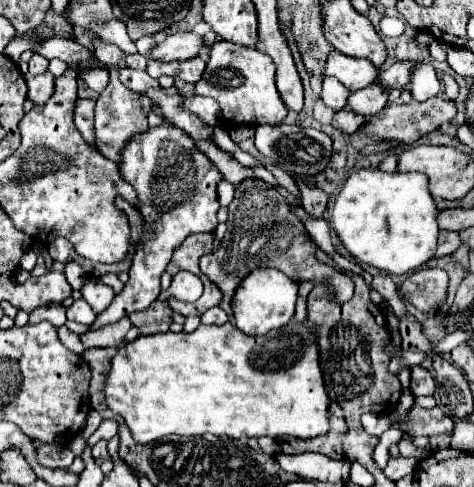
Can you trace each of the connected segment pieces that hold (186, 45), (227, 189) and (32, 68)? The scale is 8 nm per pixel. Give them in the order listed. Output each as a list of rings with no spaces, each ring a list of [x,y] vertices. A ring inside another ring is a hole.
[[[177,32],[169,34],[163,42],[155,44],[151,50],[153,60],[173,62],[173,60],[187,60],[199,54],[203,48],[203,38],[191,32]]]
[[[219,182],[217,184],[217,200],[219,200],[219,206],[225,208],[231,200],[233,200],[233,192],[235,192],[235,186],[229,184],[229,182]]]
[[[33,54],[33,58],[29,60],[29,72],[31,74],[43,74],[49,66],[49,60],[47,58],[41,58],[41,54]]]

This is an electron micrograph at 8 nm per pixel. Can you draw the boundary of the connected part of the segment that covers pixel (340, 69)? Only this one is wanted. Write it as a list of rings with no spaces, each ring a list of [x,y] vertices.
[[[333,50],[327,58],[325,76],[335,76],[345,88],[361,90],[375,82],[377,68],[365,58],[351,58]]]

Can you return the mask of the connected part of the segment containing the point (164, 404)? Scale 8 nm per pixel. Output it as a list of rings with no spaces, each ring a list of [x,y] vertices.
[[[291,320],[289,326],[273,330],[261,338],[241,334],[241,330],[237,330],[231,322],[221,326],[201,324],[191,334],[163,332],[139,336],[121,346],[111,360],[111,368],[105,378],[105,402],[115,416],[125,420],[133,440],[141,446],[171,434],[203,436],[205,432],[211,432],[215,436],[239,440],[241,436],[315,438],[329,430],[329,396],[323,388],[315,336],[313,330],[297,324],[295,320]]]

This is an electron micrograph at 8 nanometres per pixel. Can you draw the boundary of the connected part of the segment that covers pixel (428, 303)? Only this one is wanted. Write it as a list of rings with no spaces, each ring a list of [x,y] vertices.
[[[441,268],[417,270],[401,284],[401,294],[423,314],[437,312],[447,300],[447,282],[447,272]]]

